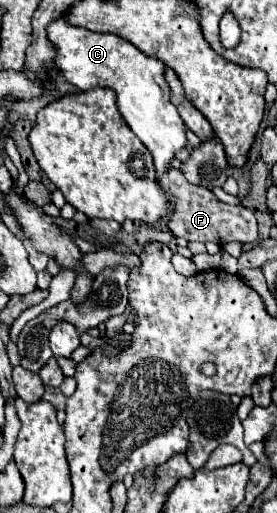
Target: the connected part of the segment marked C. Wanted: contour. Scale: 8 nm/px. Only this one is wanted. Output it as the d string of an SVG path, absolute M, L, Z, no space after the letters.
M63 16L47 26L47 38L57 50L53 62L67 78L67 82L77 86L79 90L91 90L95 86L107 86L115 90L117 106L123 120L153 154L157 176L161 178L163 172L169 168L171 158L175 158L175 152L185 148L187 142L185 124L177 108L169 100L169 88L163 78L165 66L157 58L149 58L143 52L139 52L121 36L71 26Z

